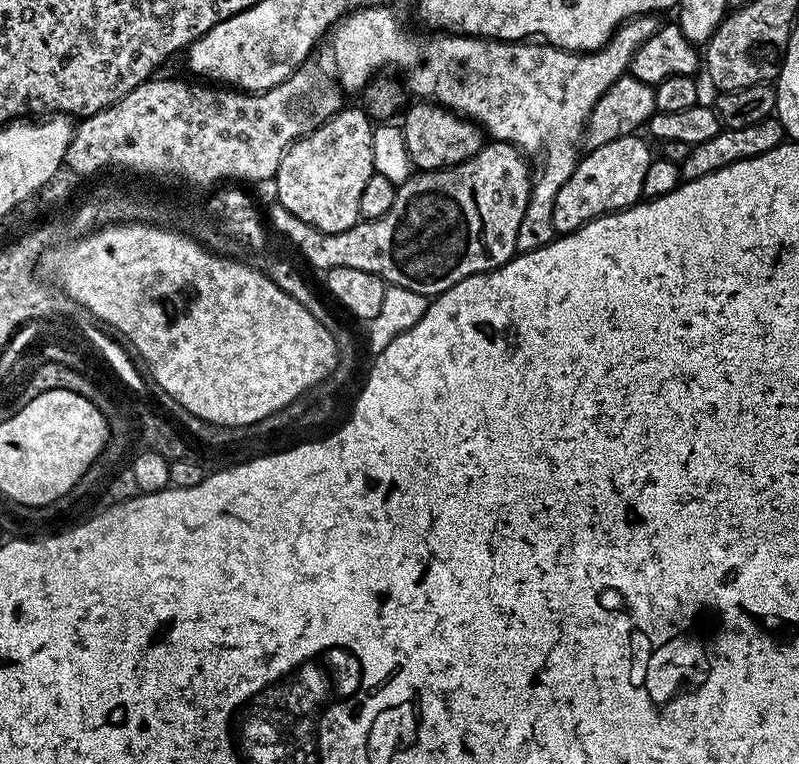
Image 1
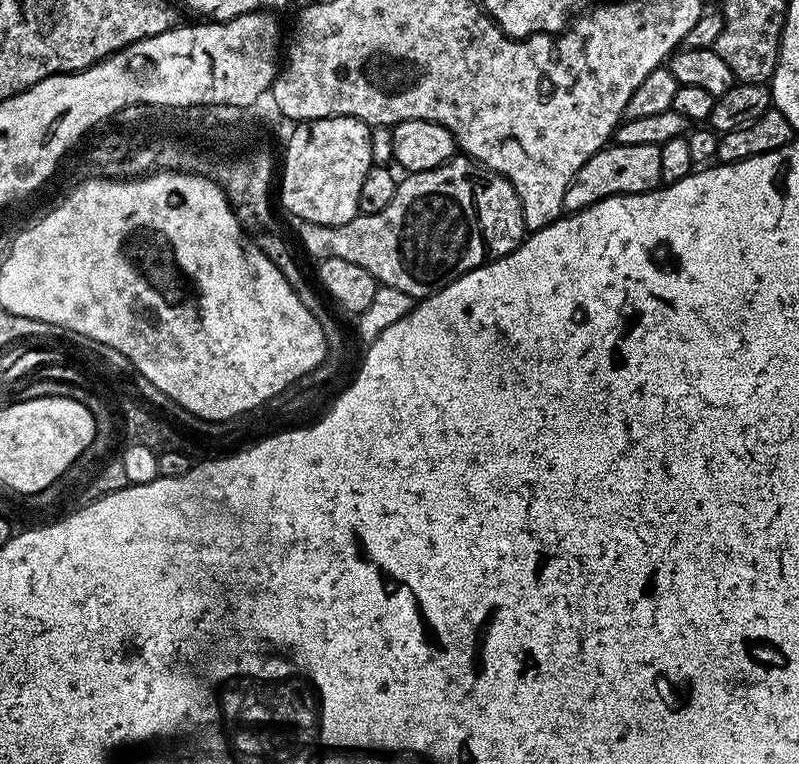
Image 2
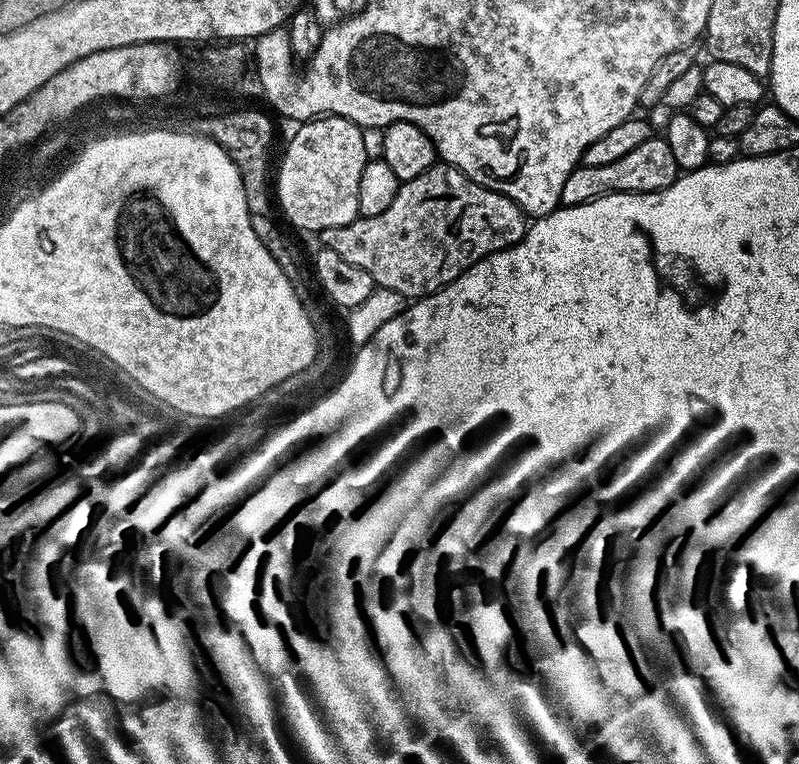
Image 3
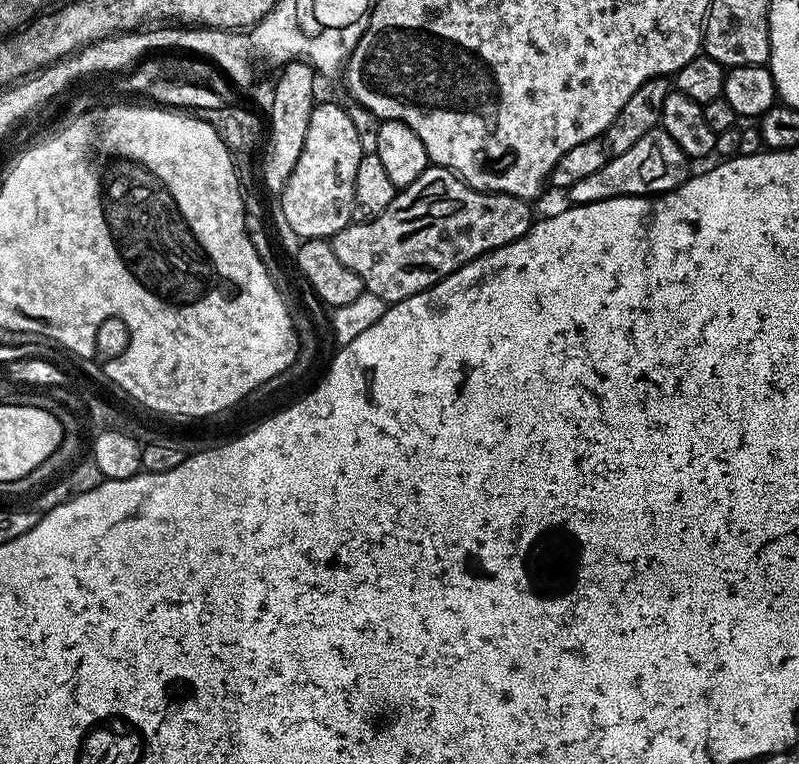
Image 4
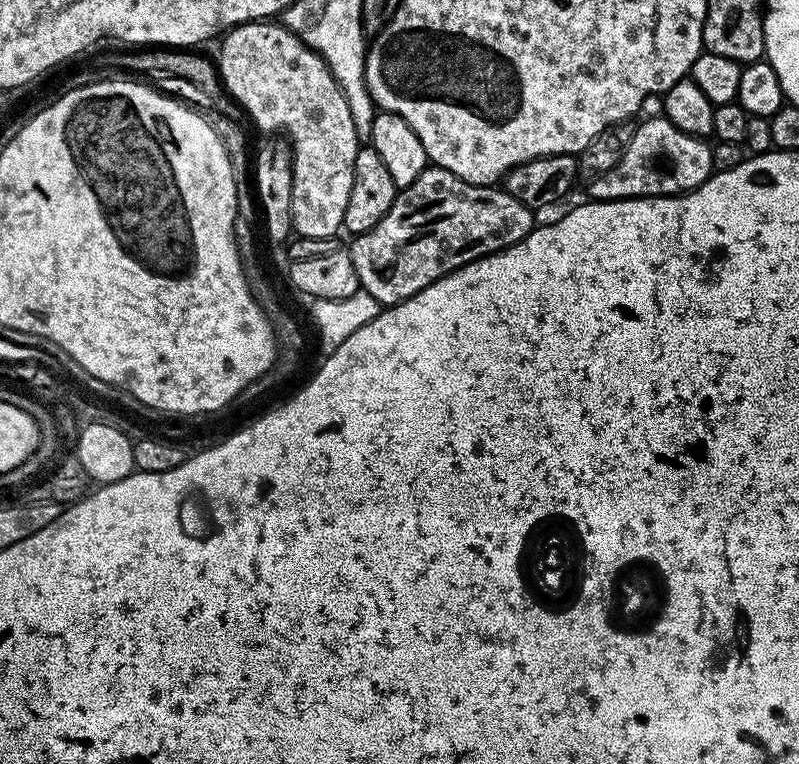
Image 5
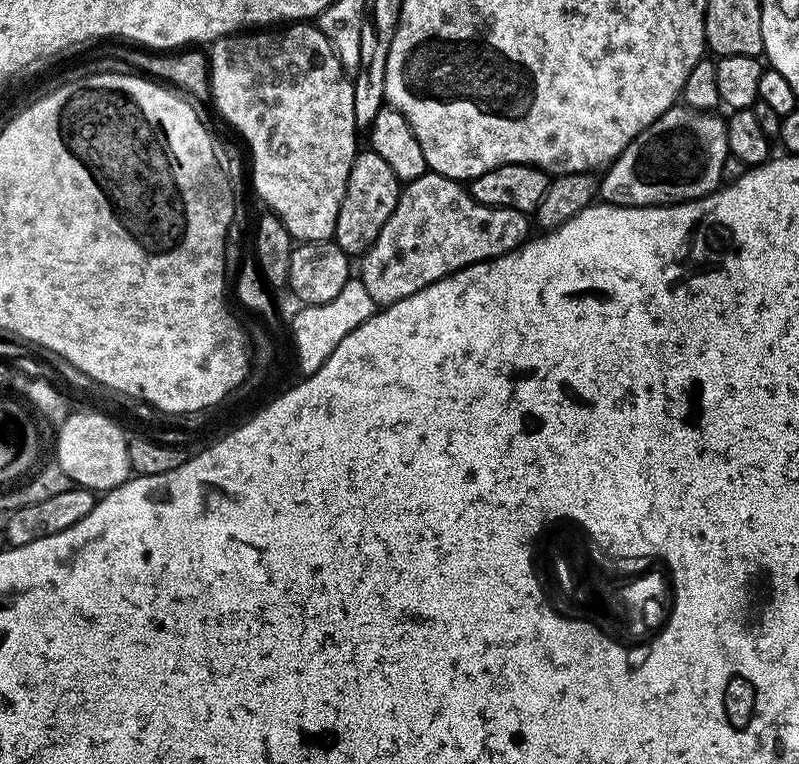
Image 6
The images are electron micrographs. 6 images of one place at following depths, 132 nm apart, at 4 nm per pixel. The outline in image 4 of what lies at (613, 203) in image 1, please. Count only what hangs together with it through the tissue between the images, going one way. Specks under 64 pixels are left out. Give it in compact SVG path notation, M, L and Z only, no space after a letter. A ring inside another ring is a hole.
M663 128L650 130L626 154L612 156L595 174L574 182L574 186L566 189L566 196L569 196L573 205L593 204L609 200L615 196L658 196L665 192L672 192L680 187L685 180L689 179L690 161L688 155L666 134Z

